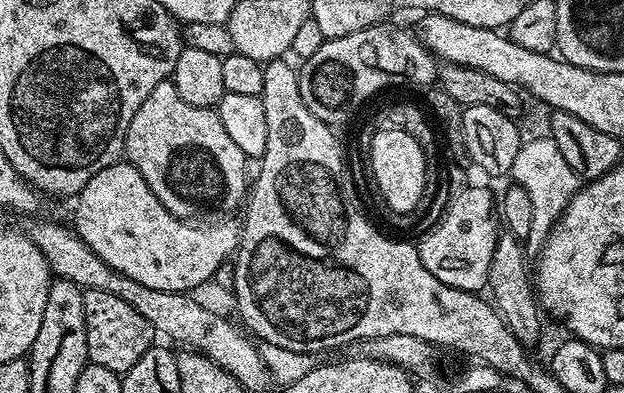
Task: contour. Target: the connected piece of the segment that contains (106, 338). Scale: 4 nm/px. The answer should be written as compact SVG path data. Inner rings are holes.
M86 290L83 301L88 361L120 374L129 371L133 362L137 362L137 358L153 346L154 340L151 339L156 339L155 329L146 318L137 314L137 310L133 310L133 306L129 306L129 302L121 302L117 294L109 294L105 290Z

